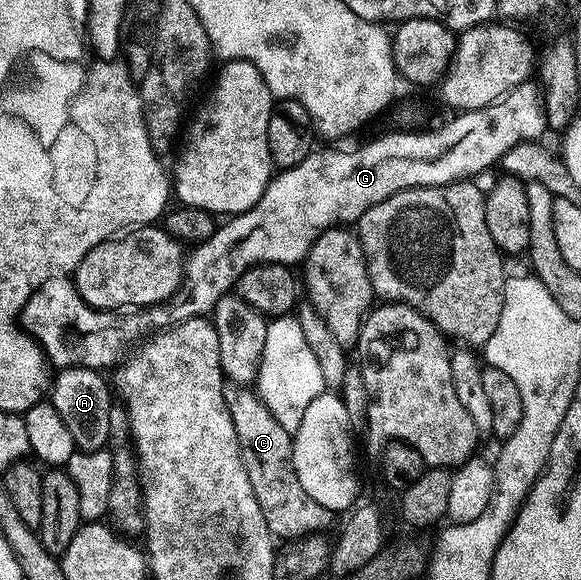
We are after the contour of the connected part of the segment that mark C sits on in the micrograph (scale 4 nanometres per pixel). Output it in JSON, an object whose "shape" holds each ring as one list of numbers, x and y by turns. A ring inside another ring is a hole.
{"shape":[[227,383,222,389,222,398,226,403,226,410,232,418,232,426,236,430,236,442,240,446,240,458,244,462,248,482,252,484,252,494,256,494,256,502,260,502,260,514,264,514,264,522,268,526,271,536,289,541,310,533,325,533,326,527,332,520,332,514,324,506,312,502,312,498,308,498,308,494,304,494,304,486,300,486,300,482,296,478,294,463,292,463,294,441,291,429,280,426,280,422,276,422,276,418,272,418,272,410,268,410,266,401,253,387]]}

